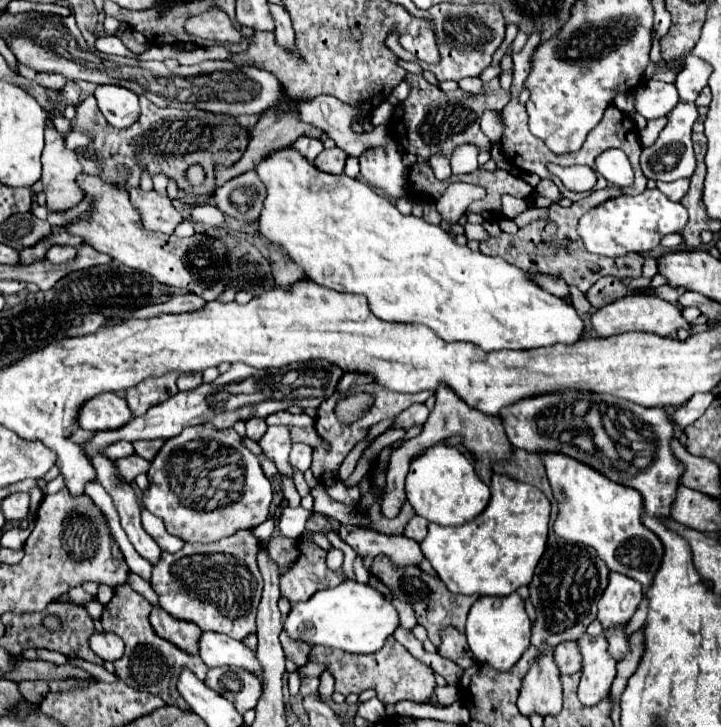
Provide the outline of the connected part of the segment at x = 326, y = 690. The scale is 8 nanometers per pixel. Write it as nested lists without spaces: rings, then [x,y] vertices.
[[[324,671],[320,675],[320,697],[324,697],[324,701],[328,701],[332,697],[332,693],[334,693],[334,679],[328,671]]]

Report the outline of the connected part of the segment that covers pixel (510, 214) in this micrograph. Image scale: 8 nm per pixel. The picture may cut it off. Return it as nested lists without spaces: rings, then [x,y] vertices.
[[[513,196],[502,197],[502,214],[509,219],[514,219],[517,215],[527,209],[527,204],[524,199]]]

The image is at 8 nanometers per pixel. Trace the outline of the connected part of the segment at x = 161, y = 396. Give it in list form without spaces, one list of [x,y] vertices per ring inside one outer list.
[[[164,373],[164,377],[148,377],[148,381],[142,381],[140,385],[134,385],[132,389],[126,389],[124,397],[128,407],[132,409],[132,417],[138,417],[146,413],[152,405],[162,403],[178,393],[176,379],[184,373]]]

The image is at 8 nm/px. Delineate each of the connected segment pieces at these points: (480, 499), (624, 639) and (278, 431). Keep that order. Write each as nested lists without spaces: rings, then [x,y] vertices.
[[[438,443],[410,463],[410,473],[406,477],[406,497],[416,515],[430,523],[462,525],[486,509],[490,501],[490,487],[478,477],[474,463],[460,449]]]
[[[626,625],[616,629],[604,629],[604,637],[608,641],[608,653],[612,653],[616,661],[624,659],[630,653],[630,637],[626,635]]]
[[[268,427],[264,437],[258,441],[258,445],[262,449],[262,457],[270,459],[282,475],[292,479],[294,471],[292,471],[292,465],[288,461],[288,453],[292,447],[290,429],[288,427]]]

